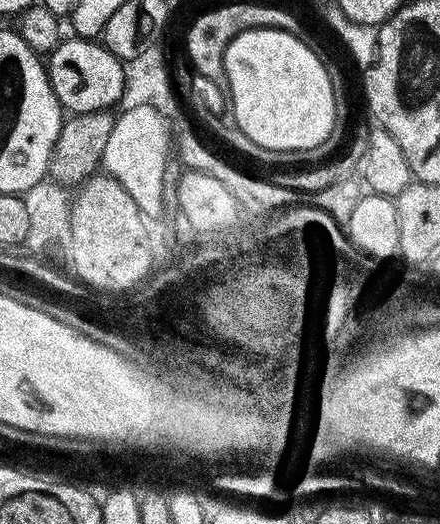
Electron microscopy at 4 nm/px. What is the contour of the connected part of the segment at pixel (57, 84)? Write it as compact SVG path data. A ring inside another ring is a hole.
M78 36L70 37L64 37L59 41L49 51L49 57L45 62L47 79L51 81L51 87L59 105L71 114L84 114L98 110L110 111L118 107L122 100L123 89L126 88L124 63L98 41Z

